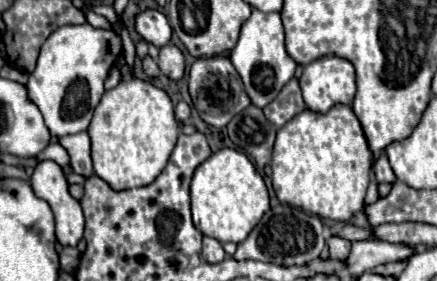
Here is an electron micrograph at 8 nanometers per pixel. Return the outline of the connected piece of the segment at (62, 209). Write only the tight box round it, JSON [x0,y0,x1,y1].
[30,160,84,246]

